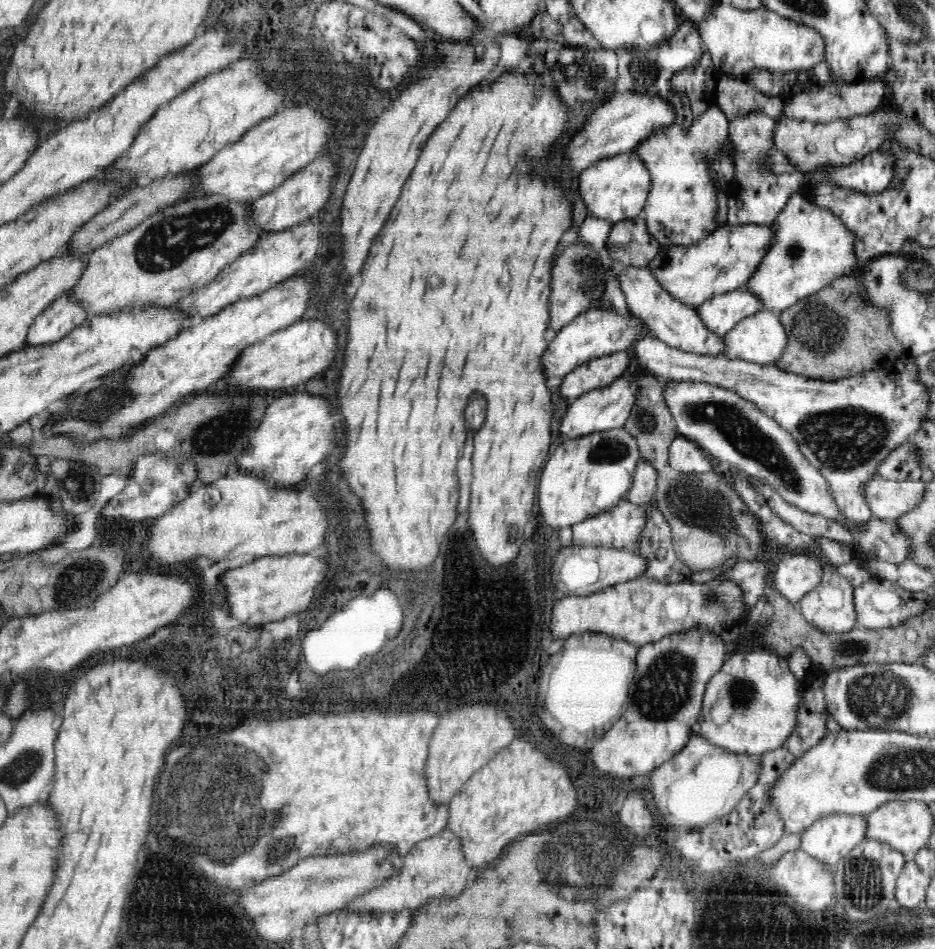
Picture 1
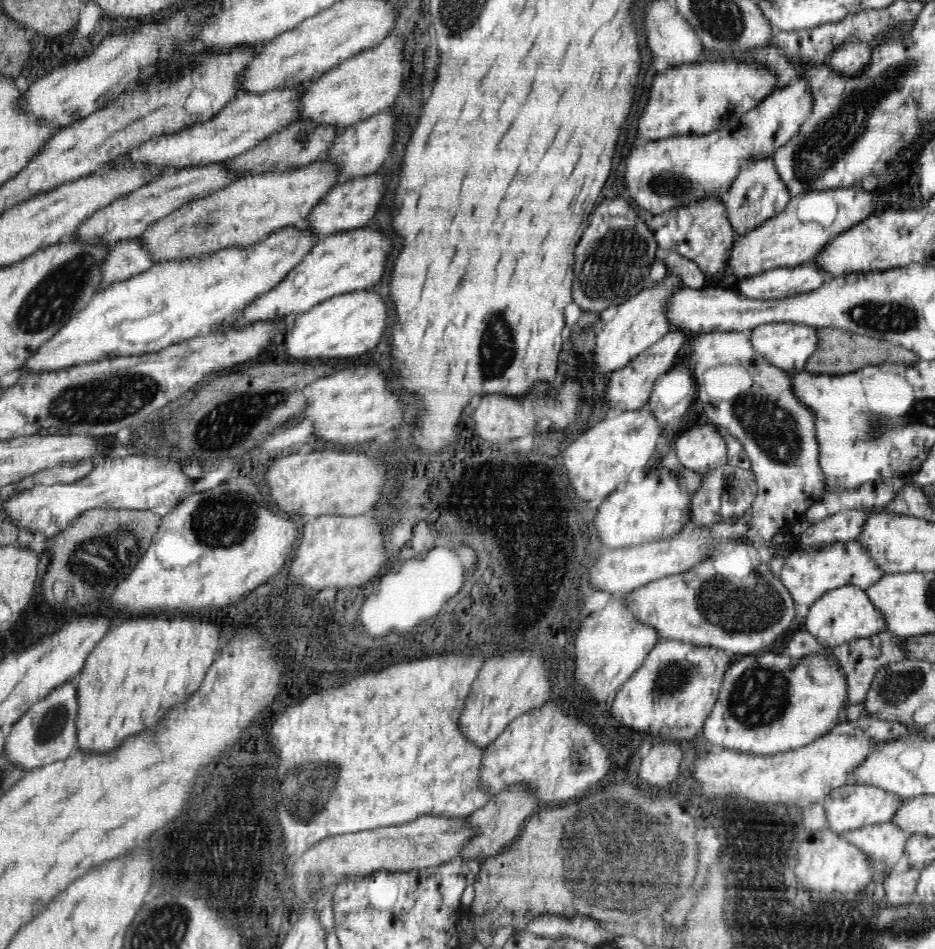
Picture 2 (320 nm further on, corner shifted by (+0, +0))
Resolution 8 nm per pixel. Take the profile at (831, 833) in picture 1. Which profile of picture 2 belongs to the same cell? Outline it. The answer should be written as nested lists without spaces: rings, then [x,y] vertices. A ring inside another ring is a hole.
[[[848,782],[828,794],[823,805],[828,817],[828,829],[837,836],[846,836],[853,830],[890,821],[901,806],[901,802],[900,798],[886,790],[876,789],[872,785],[856,785]]]

